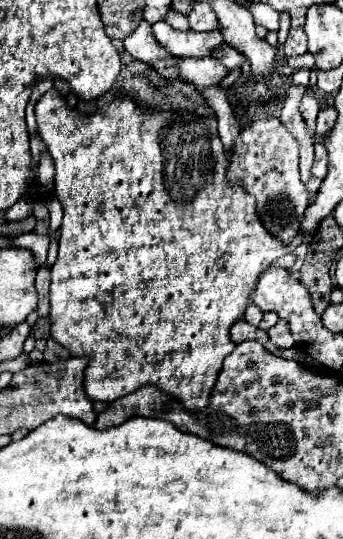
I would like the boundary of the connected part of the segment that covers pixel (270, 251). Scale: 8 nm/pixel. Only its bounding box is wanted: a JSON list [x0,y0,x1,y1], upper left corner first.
[36,91,306,413]

